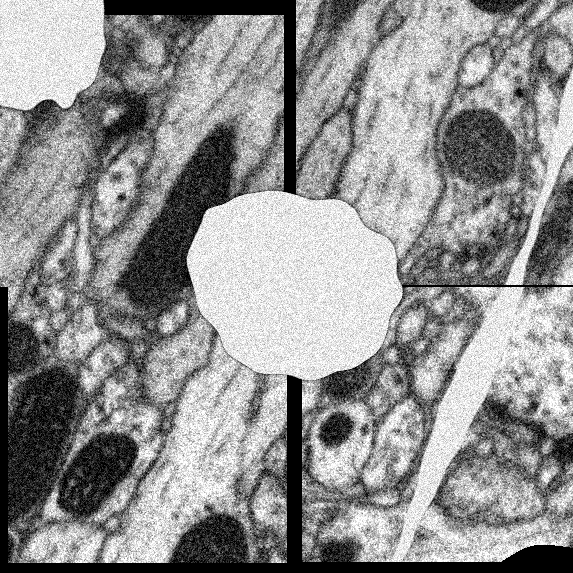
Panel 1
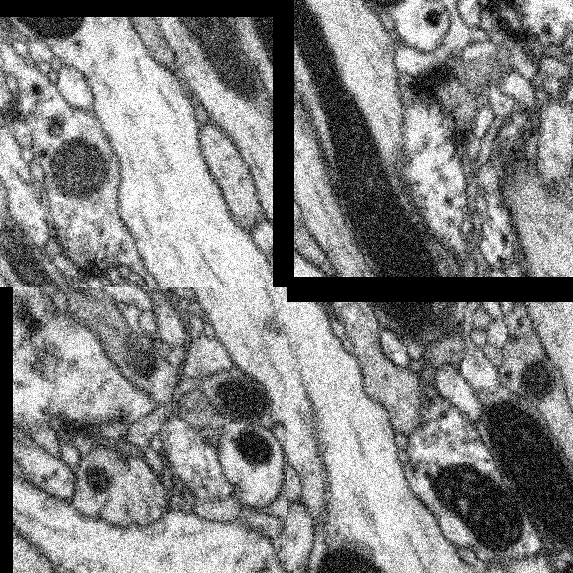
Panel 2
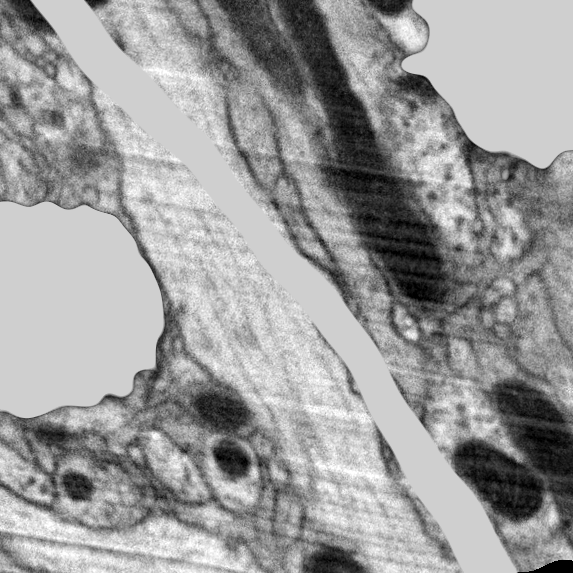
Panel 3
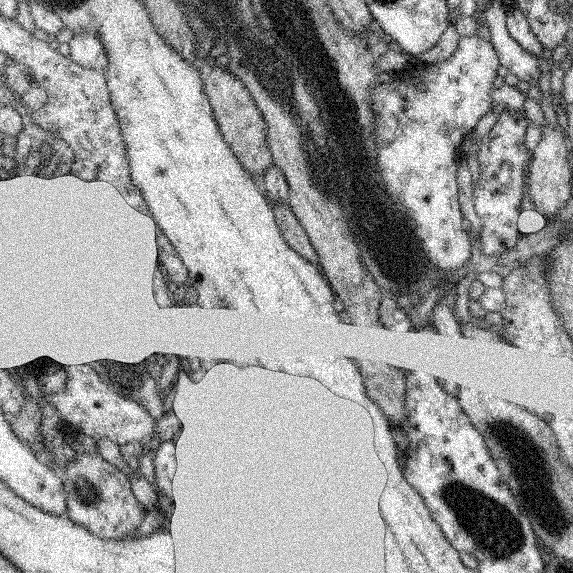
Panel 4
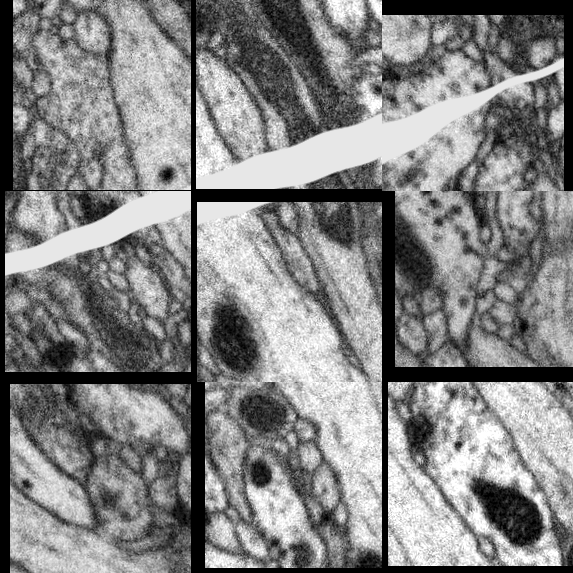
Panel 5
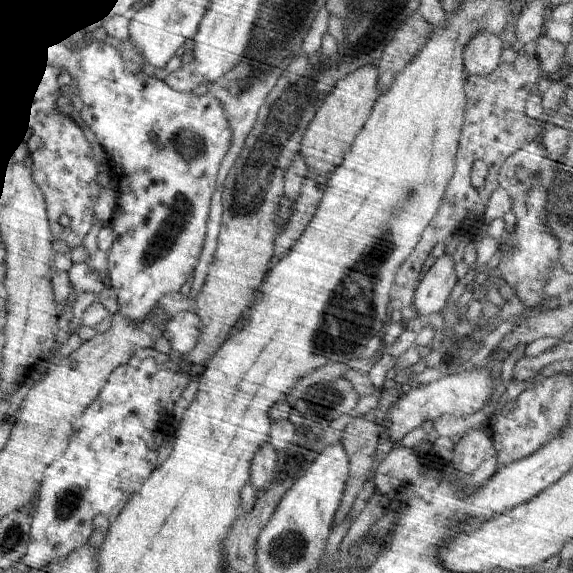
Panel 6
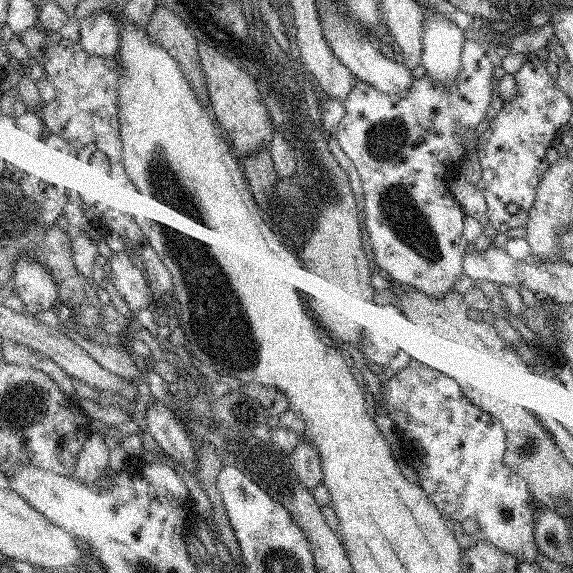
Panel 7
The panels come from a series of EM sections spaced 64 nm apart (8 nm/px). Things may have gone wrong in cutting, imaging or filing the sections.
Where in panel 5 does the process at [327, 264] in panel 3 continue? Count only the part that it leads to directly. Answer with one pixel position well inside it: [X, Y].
[297, 261]

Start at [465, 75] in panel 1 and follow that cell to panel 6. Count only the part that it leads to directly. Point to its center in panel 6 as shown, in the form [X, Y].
[482, 53]

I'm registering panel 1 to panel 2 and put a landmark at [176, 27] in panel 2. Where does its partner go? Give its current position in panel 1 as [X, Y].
[375, 1]

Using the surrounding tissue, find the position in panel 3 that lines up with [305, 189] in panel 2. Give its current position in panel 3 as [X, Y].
[310, 190]

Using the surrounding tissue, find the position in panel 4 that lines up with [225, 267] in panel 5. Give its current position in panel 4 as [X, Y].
[217, 228]

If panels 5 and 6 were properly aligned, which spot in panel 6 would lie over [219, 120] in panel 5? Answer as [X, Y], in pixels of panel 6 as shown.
[350, 140]

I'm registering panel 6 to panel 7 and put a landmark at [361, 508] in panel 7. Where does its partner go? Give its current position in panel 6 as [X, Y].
[204, 493]

